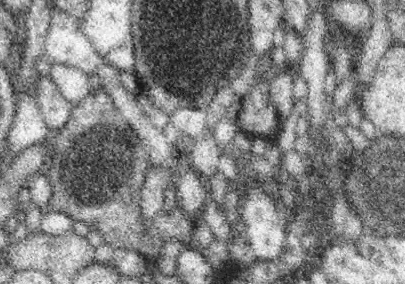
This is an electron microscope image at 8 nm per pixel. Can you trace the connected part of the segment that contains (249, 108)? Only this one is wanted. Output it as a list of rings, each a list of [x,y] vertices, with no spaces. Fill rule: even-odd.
[[[260,82],[253,87],[244,99],[237,125],[242,132],[249,135],[264,135],[266,141],[276,141],[280,125],[276,109],[270,102],[268,82]],[[271,135],[272,138],[267,137]]]

